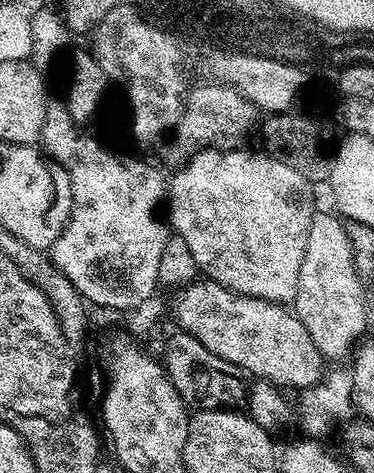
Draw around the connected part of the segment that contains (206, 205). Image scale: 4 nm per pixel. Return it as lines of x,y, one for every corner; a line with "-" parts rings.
238,148
236,150
200,150
197,154
192,154
188,160
180,167
181,170
167,182
167,222
172,233
183,236
187,244
187,249
191,251
191,256
195,256
195,264
198,271
206,279
212,279
219,285
225,286
235,293
246,294
248,297
261,298
264,301
289,304
297,295
299,288
299,268
303,268
303,256
307,248
307,232
311,228
311,220
315,213
313,202
309,199
311,184
295,168
287,168
279,160
275,160
270,154
262,152
260,149
249,150
250,148

